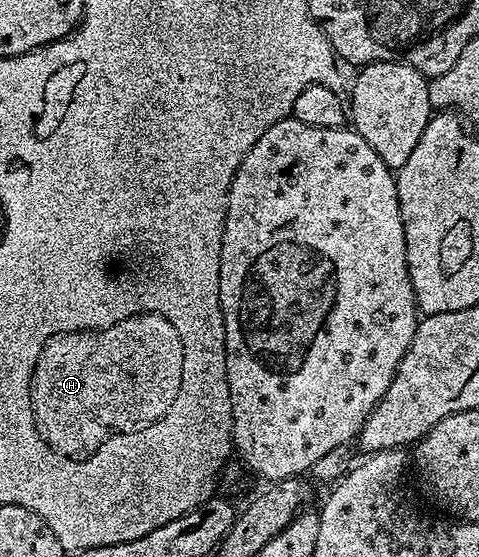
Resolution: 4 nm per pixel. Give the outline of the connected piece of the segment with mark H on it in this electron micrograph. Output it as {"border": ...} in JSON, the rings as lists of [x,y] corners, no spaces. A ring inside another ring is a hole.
{"border":[[[168,318],[132,320],[98,338],[72,336],[54,340],[36,372],[36,414],[32,414],[36,441],[57,460],[86,464],[105,444],[117,440],[112,438],[114,432],[136,428],[139,435],[140,431],[156,427],[167,419],[180,398],[186,358],[180,328]]]}

